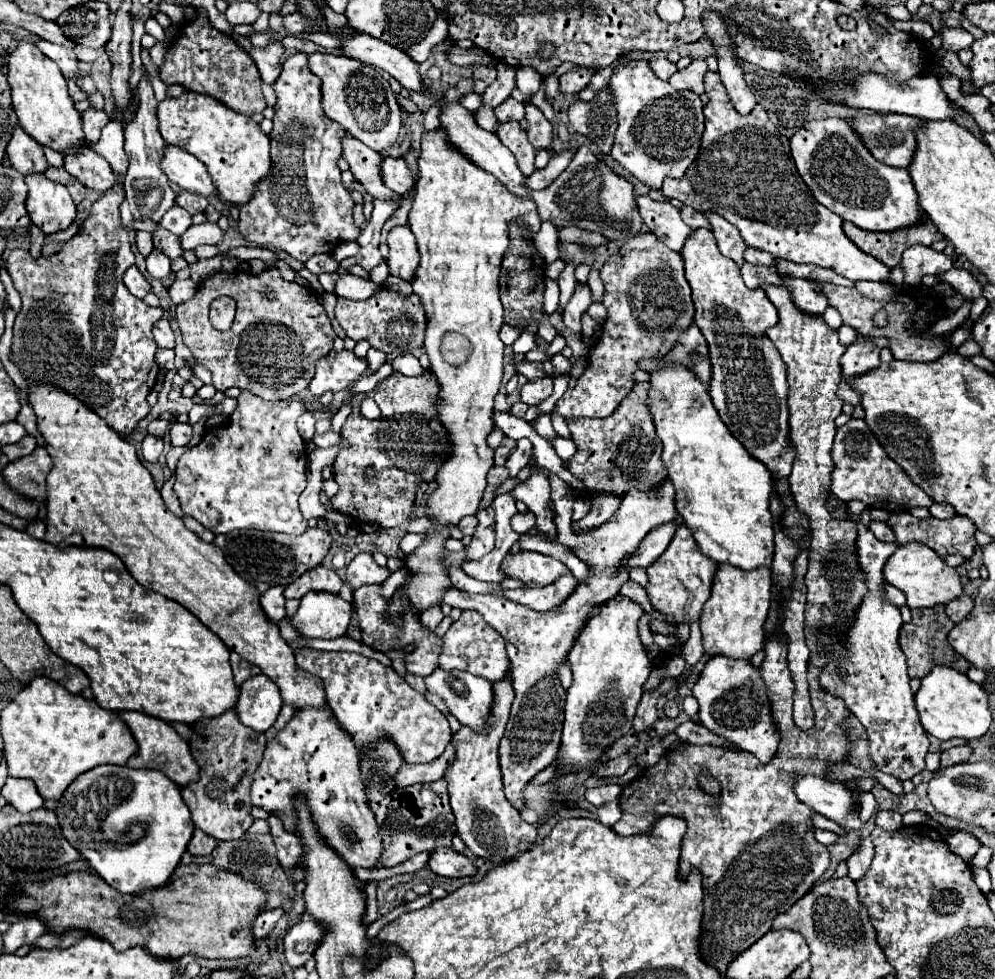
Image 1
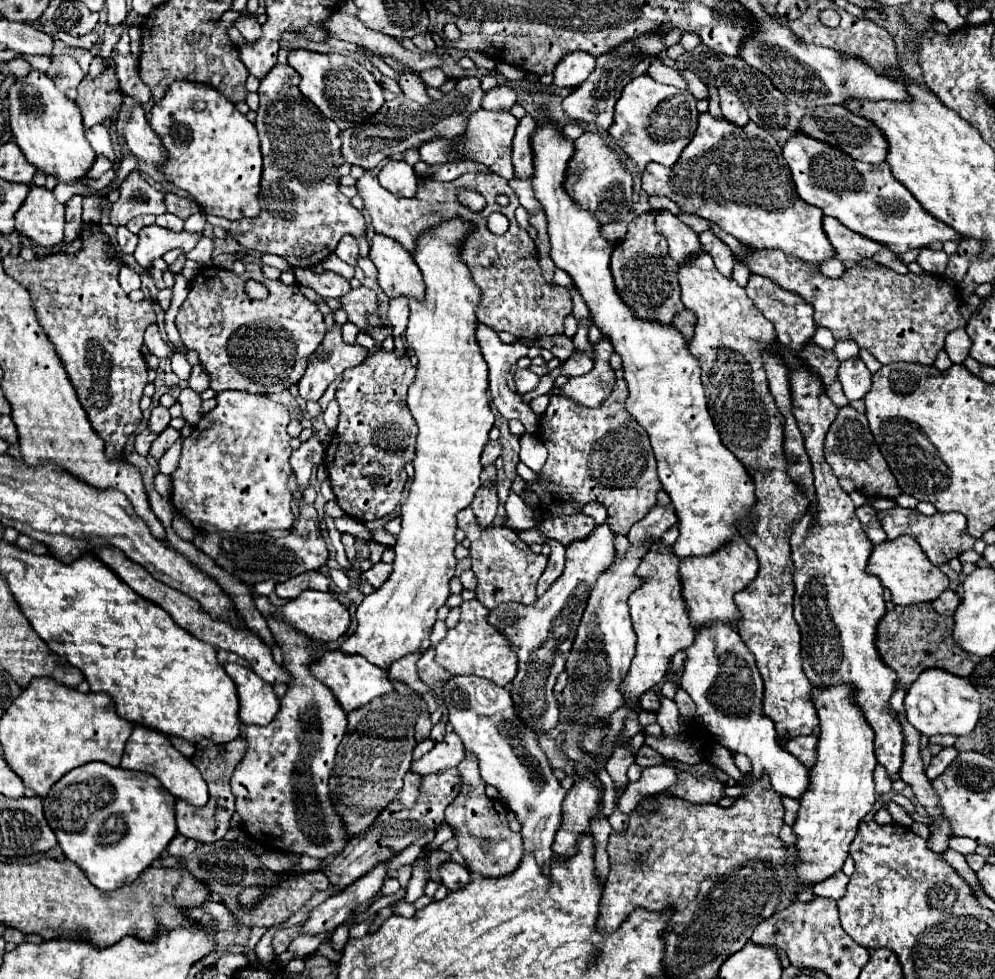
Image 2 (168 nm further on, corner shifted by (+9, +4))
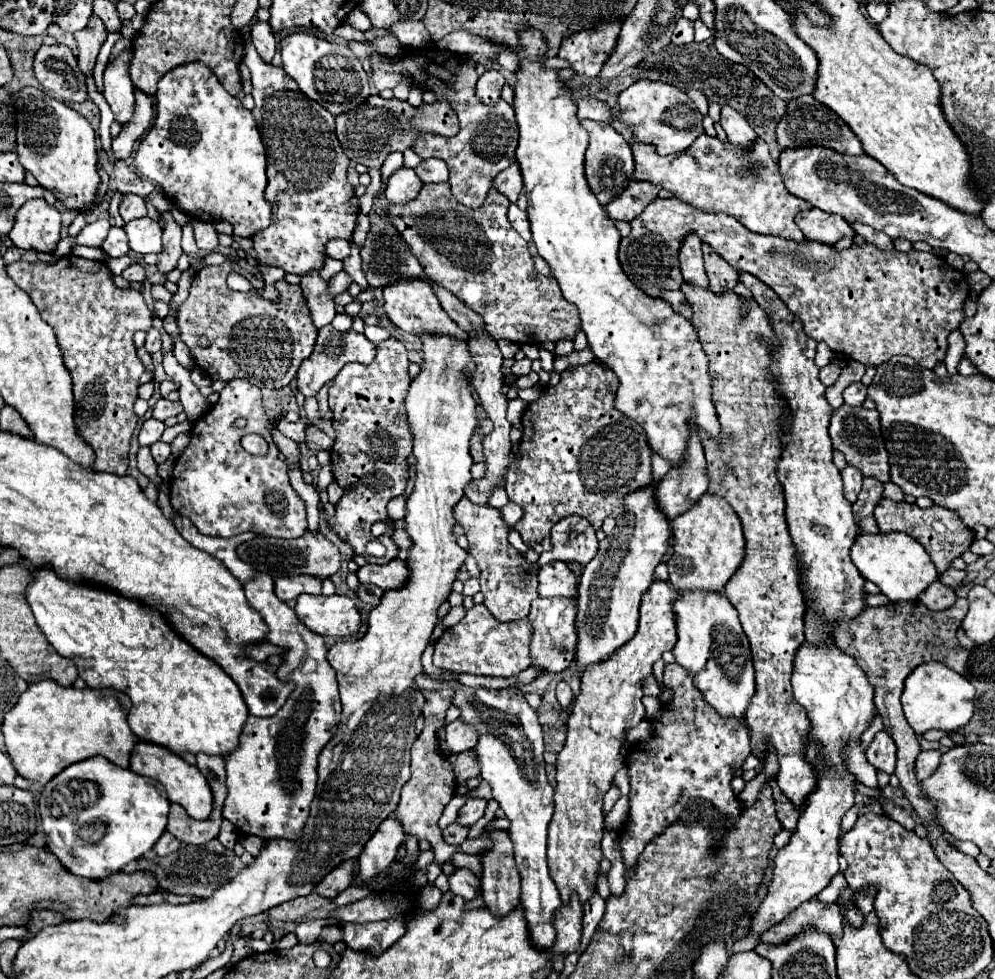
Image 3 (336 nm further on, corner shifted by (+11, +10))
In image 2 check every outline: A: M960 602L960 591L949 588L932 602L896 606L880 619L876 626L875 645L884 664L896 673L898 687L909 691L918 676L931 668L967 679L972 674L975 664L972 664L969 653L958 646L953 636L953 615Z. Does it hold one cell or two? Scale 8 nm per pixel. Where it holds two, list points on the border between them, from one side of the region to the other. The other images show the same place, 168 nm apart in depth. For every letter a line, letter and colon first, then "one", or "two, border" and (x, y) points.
A: two, border (931, 602), (931, 606), (940, 614), (952, 616)

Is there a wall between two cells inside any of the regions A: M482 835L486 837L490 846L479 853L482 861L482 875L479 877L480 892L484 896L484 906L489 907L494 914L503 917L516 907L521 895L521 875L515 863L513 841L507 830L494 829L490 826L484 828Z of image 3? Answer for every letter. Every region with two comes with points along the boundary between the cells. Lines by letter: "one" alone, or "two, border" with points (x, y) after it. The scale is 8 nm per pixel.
A: one

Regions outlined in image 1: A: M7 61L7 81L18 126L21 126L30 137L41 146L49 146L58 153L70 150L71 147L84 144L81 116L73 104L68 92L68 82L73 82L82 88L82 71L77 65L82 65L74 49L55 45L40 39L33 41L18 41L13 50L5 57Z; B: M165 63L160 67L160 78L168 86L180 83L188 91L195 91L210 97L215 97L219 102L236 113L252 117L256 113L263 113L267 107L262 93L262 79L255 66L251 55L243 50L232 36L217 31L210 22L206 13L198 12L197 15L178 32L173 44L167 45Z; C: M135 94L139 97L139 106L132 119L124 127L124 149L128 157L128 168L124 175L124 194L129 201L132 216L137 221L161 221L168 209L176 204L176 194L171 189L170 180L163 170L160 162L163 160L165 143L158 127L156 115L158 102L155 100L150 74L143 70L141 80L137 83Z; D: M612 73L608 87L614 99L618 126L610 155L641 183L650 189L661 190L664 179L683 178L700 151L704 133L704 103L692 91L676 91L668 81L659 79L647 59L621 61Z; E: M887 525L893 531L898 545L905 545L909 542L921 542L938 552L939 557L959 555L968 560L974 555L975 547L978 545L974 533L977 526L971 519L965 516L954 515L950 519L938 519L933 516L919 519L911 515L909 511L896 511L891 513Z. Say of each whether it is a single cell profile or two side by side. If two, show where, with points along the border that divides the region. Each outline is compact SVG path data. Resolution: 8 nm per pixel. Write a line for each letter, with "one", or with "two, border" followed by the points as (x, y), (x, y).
A: two, border (36, 43), (35, 45), (56, 64), (67, 82)
B: one
C: one
D: one
E: one

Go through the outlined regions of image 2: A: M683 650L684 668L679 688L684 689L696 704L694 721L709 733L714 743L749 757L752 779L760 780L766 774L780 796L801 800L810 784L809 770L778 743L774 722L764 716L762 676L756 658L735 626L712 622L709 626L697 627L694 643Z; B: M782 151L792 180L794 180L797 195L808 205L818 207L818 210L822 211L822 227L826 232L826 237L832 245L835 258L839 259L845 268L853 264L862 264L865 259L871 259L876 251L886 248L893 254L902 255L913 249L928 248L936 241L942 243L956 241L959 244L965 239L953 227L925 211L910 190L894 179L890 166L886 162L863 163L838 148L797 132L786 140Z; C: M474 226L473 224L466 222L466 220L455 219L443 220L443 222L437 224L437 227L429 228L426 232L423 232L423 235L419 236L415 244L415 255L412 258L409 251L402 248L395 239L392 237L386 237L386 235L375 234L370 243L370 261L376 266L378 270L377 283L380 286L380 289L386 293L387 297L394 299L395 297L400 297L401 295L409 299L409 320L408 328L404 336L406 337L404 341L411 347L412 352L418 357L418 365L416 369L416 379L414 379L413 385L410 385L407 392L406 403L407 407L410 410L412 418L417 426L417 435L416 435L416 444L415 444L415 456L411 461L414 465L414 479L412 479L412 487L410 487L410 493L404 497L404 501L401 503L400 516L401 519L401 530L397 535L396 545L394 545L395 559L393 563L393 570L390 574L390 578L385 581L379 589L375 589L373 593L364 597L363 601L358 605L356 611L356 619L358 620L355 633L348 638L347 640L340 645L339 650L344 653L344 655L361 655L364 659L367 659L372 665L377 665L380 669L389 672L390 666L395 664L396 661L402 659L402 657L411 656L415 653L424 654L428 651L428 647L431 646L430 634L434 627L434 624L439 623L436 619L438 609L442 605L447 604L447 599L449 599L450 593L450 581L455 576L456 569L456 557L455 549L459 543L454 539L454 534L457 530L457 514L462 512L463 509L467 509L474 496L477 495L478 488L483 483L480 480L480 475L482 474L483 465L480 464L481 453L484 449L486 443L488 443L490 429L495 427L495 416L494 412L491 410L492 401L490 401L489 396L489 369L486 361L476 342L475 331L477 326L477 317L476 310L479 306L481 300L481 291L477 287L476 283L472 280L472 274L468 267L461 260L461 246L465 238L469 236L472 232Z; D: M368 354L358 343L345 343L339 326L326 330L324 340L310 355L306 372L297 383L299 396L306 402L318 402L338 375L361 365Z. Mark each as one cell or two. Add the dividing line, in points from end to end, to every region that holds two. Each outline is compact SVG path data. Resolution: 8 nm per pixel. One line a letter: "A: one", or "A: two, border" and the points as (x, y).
A: one
B: two, border (823, 216), (830, 215), (855, 233), (880, 242), (887, 247)
C: two, border (413, 257), (422, 276), (424, 294), (421, 299), (409, 299)
D: one

